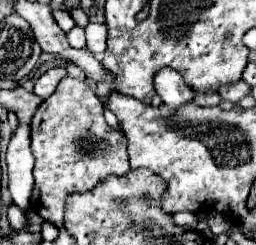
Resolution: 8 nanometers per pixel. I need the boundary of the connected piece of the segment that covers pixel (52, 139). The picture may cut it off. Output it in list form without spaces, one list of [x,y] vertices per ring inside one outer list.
[[[60,79],[56,91],[42,101],[30,123],[34,163],[34,193],[38,201],[30,207],[44,219],[64,229],[64,205],[72,193],[86,193],[106,177],[130,173],[128,153],[122,131],[114,131],[104,121],[104,107],[94,89],[80,79]]]

